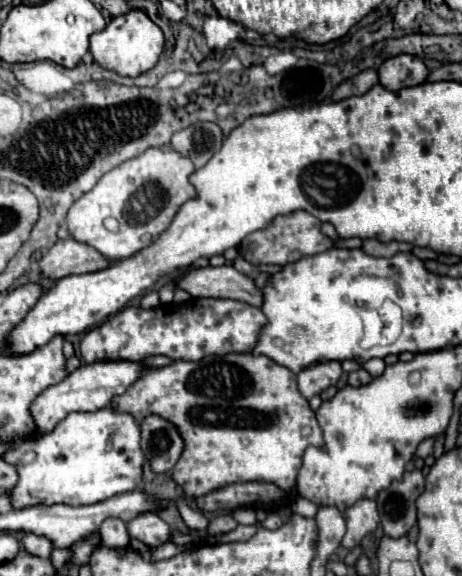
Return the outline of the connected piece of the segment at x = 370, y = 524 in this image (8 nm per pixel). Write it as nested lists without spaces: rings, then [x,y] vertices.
[[[358,500],[356,504],[352,504],[352,508],[348,508],[344,512],[344,520],[346,520],[346,534],[342,538],[342,546],[344,548],[354,548],[360,544],[360,540],[374,532],[378,526],[378,510],[376,510],[376,502],[374,500]]]

